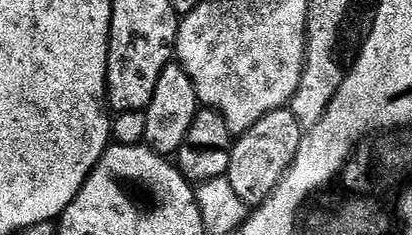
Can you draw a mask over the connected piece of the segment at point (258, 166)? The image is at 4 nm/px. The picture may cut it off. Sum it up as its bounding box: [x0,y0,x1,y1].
[226,109,305,209]

